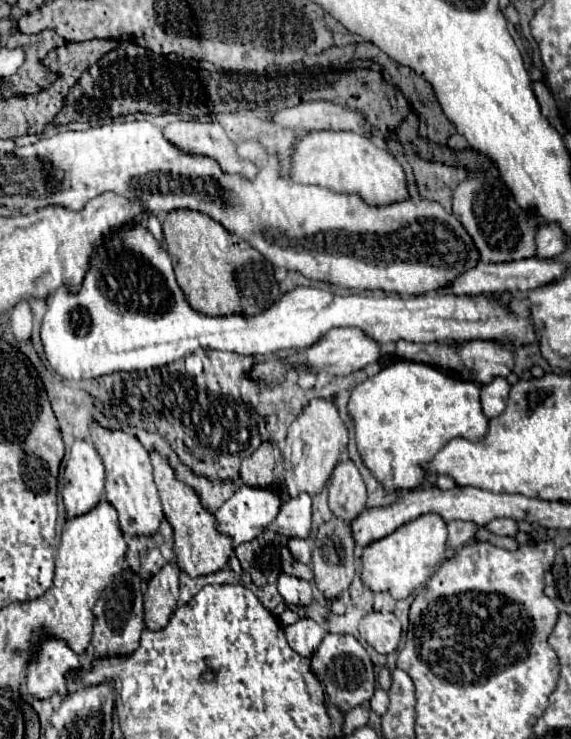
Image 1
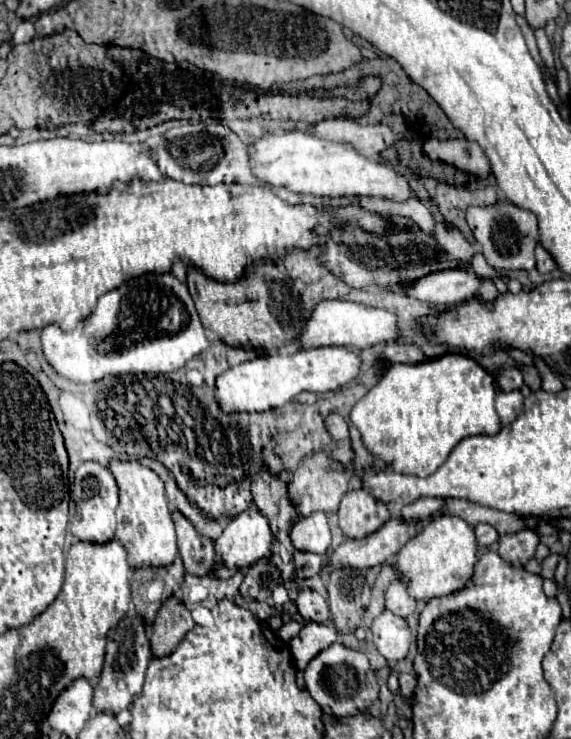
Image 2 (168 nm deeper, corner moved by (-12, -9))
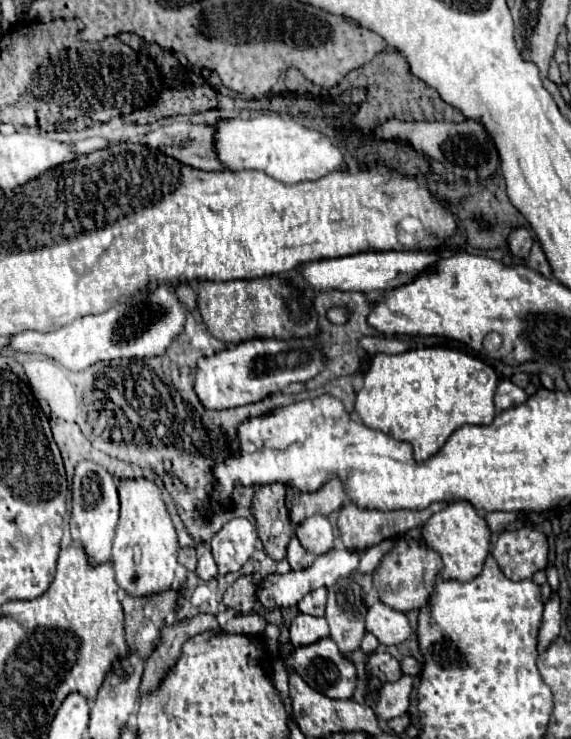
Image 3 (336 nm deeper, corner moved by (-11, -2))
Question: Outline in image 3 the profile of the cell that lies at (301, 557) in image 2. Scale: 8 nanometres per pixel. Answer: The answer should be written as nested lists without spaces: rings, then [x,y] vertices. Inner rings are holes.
[[[293,531],[293,537],[287,545],[287,561],[291,565],[291,569],[303,569],[303,567],[309,567],[313,561],[315,561],[315,555],[311,555],[307,549],[301,547],[295,531]]]

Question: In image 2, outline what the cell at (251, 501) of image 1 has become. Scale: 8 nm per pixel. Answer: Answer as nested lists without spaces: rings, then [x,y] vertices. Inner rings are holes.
[[[256,506],[234,516],[216,540],[216,552],[228,568],[248,568],[256,560],[268,556],[272,546],[274,534],[270,522]]]

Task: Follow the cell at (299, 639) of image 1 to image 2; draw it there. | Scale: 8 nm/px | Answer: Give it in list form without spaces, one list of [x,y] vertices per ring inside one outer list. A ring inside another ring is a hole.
[[[318,622],[304,624],[300,634],[290,640],[292,658],[294,658],[296,666],[300,670],[306,670],[308,662],[312,658],[316,658],[316,654],[320,654],[322,650],[332,646],[336,640],[338,640],[338,632],[334,626],[326,626],[326,624],[318,624]]]

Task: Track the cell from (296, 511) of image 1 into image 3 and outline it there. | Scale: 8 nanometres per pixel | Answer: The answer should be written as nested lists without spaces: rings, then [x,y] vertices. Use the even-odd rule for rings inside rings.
[[[313,515],[305,519],[305,523],[297,525],[297,535],[303,547],[307,547],[307,551],[311,551],[313,555],[323,555],[333,549],[333,529],[323,515]]]

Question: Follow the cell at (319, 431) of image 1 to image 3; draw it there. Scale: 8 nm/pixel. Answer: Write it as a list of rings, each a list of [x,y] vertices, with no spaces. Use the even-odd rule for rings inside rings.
[[[331,479],[315,493],[299,493],[293,487],[287,487],[287,509],[293,525],[303,523],[311,515],[327,517],[333,511],[339,511],[345,501],[345,491],[339,479]]]

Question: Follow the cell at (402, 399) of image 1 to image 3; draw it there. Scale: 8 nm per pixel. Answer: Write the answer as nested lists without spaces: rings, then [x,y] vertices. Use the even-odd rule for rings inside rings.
[[[447,347],[409,349],[399,355],[377,353],[365,373],[365,385],[357,393],[355,411],[361,421],[393,439],[411,441],[415,459],[435,455],[447,437],[461,425],[489,425],[495,417],[493,395],[497,373],[477,357]]]

